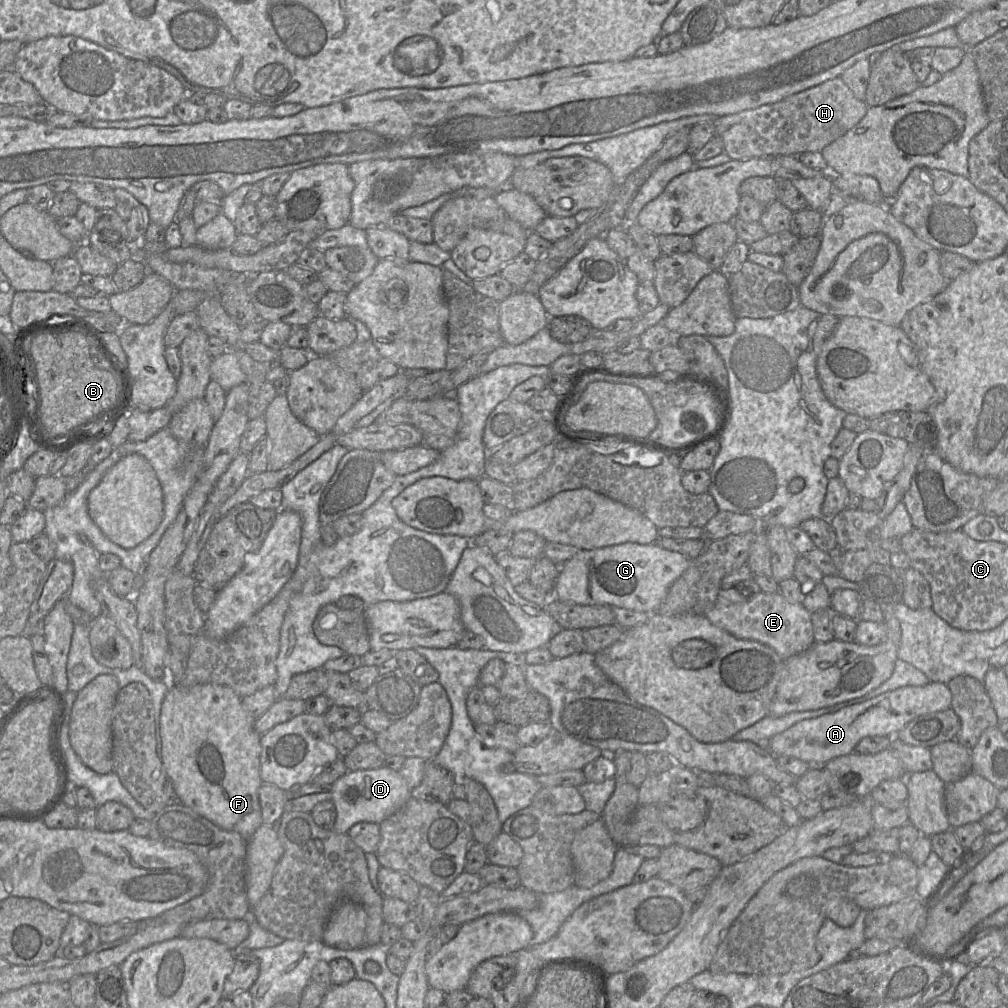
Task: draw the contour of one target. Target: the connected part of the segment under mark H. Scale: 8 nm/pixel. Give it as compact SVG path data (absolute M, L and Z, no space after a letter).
M840 77L793 94L779 102L767 104L737 114L717 117L712 123L715 136L722 139L724 153L732 160L760 157L799 156L806 152L821 152L827 145L854 128L866 115L868 106L857 99Z

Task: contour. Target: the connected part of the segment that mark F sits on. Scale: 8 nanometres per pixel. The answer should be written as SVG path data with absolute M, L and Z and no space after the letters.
M198 684L192 687L175 685L170 688L162 702L160 712L160 735L162 741L161 761L167 778L172 782L175 792L181 800L181 804L193 809L201 816L207 818L218 827L238 832L248 841L255 831L263 825L262 811L259 800L259 789L263 784L260 776L261 735L255 731L255 718L242 705L241 697L230 687L220 684Z

